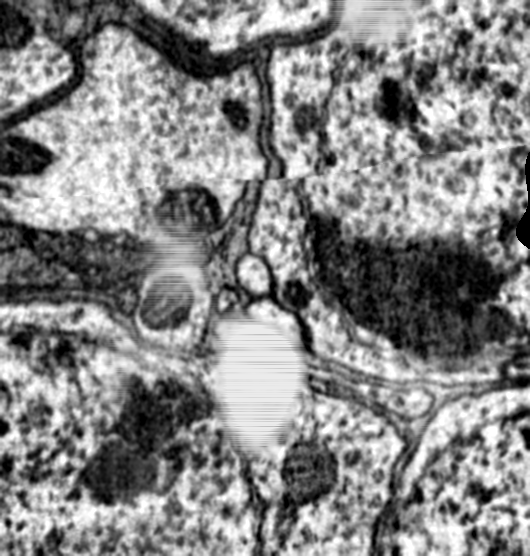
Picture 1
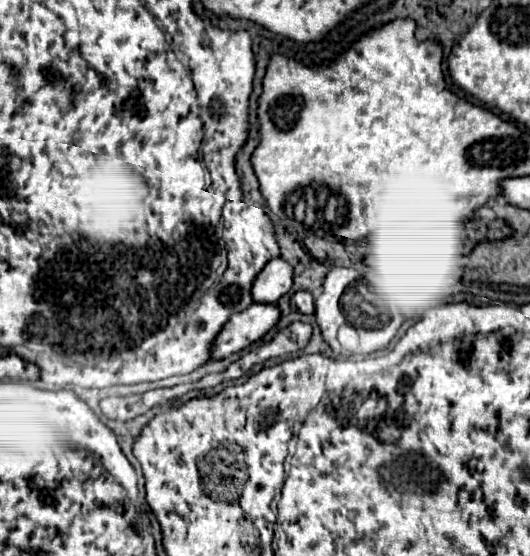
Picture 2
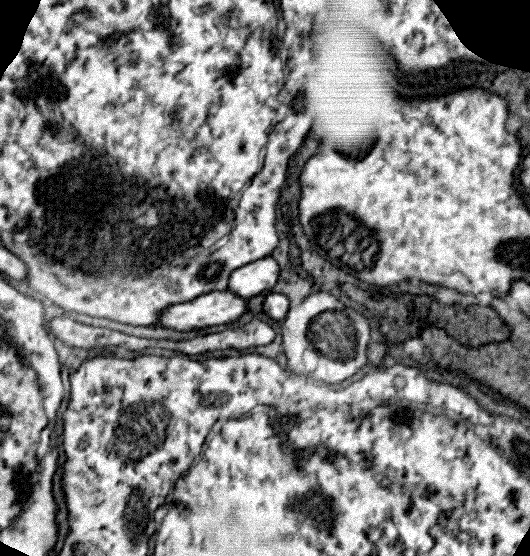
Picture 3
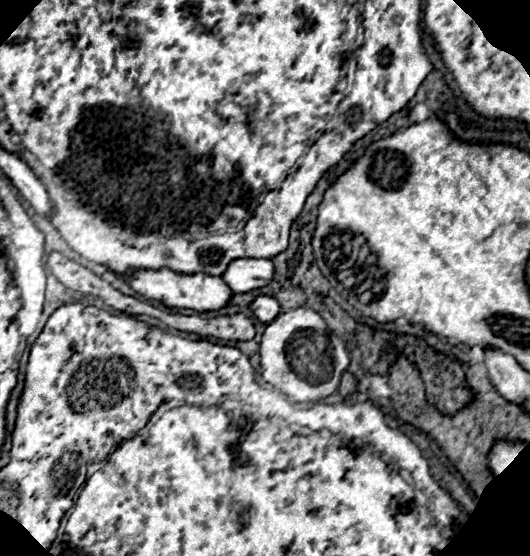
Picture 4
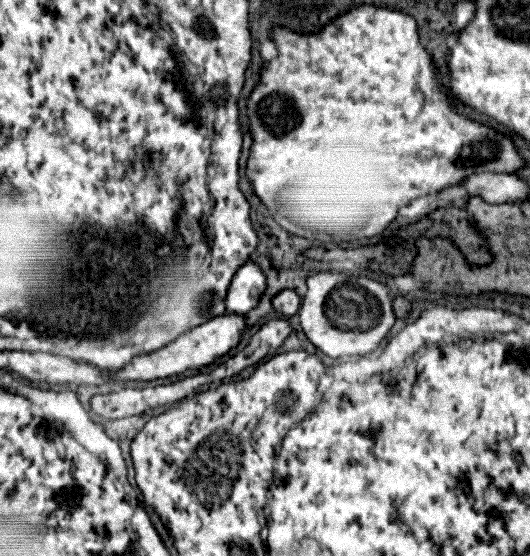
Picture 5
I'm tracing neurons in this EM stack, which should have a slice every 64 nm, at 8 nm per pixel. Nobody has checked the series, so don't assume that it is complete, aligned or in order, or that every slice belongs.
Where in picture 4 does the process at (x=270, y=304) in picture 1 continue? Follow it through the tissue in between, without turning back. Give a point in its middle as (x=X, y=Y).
(x=198, y=293)

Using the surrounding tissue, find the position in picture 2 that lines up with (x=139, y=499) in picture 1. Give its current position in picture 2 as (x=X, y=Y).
(x=393, y=502)

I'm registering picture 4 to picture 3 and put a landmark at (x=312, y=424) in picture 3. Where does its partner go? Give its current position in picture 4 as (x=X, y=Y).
(x=264, y=431)

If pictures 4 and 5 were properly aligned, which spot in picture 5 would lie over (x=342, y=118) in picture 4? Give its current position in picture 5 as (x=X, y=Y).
(x=217, y=107)

